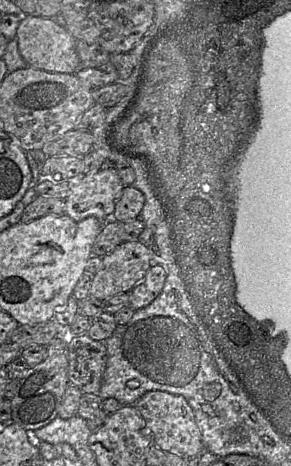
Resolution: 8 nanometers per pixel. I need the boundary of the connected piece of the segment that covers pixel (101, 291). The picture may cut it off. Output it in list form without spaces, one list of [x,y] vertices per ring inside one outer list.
[[[139,239],[123,241],[102,257],[102,267],[94,275],[89,297],[106,300],[119,293],[129,293],[152,266],[149,249]]]

